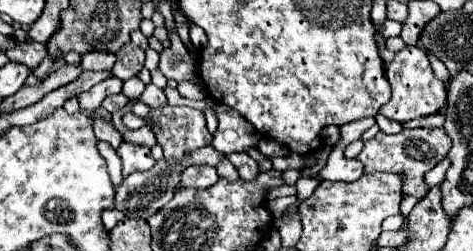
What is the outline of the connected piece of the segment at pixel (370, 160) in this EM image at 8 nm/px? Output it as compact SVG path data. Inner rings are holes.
M404 128L402 132L392 136L378 132L372 140L364 142L364 148L358 154L358 160L364 164L364 174L372 174L378 170L406 174L402 176L402 194L422 200L430 190L424 182L424 174L446 158L450 146L452 146L452 140L444 132L444 128L414 128L414 130Z

